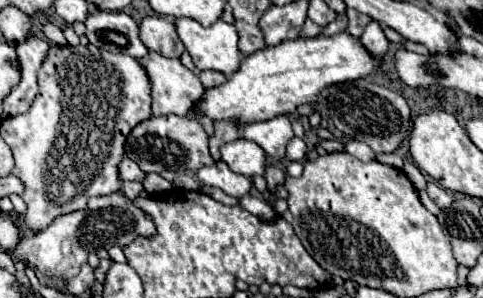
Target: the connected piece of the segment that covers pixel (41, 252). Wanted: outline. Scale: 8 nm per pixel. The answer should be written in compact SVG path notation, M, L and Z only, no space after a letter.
M121 192L109 196L97 196L87 202L85 210L77 210L71 214L63 214L53 220L53 224L29 238L21 238L17 246L17 258L33 264L45 276L55 278L73 278L79 274L81 266L87 262L87 254L97 248L109 246L125 246L133 242L133 238L141 234L153 234L155 226L143 210L137 210L131 200L123 198Z

